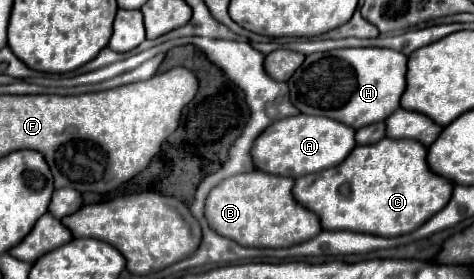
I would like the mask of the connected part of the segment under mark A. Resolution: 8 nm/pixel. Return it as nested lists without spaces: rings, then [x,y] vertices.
[[[296,114],[270,124],[254,140],[250,156],[254,168],[260,172],[300,178],[306,174],[314,174],[318,170],[326,170],[330,166],[338,166],[338,162],[342,162],[342,158],[346,158],[346,154],[350,154],[350,150],[356,146],[354,134],[354,128],[334,122],[332,118]]]

